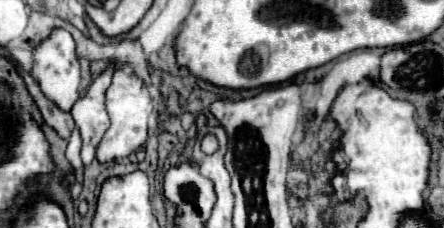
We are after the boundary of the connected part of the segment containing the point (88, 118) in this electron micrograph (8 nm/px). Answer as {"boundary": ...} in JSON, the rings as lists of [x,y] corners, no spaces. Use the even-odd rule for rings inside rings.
{"boundary":[[[110,65],[98,79],[94,79],[86,95],[80,97],[70,111],[82,135],[82,163],[84,165],[90,165],[94,161],[96,147],[110,127],[110,119],[104,109],[104,93],[110,85],[112,71],[114,71],[114,65]]]}

